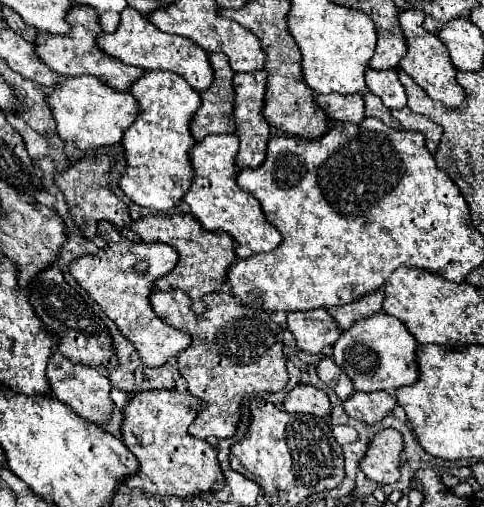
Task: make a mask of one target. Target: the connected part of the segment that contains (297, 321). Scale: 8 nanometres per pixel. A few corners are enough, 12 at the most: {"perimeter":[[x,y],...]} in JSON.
{"perimeter":[[326,309],[288,313],[296,345],[312,355],[342,335]]}

